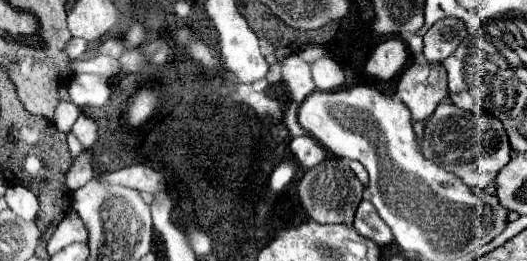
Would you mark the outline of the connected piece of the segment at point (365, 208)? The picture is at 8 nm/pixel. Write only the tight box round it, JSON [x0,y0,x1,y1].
[354,201,392,245]

